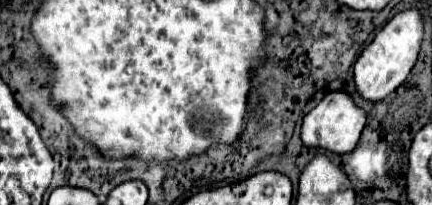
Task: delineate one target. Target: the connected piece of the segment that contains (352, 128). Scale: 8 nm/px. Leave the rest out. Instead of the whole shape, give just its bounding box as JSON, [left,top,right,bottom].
[300,89,366,153]

